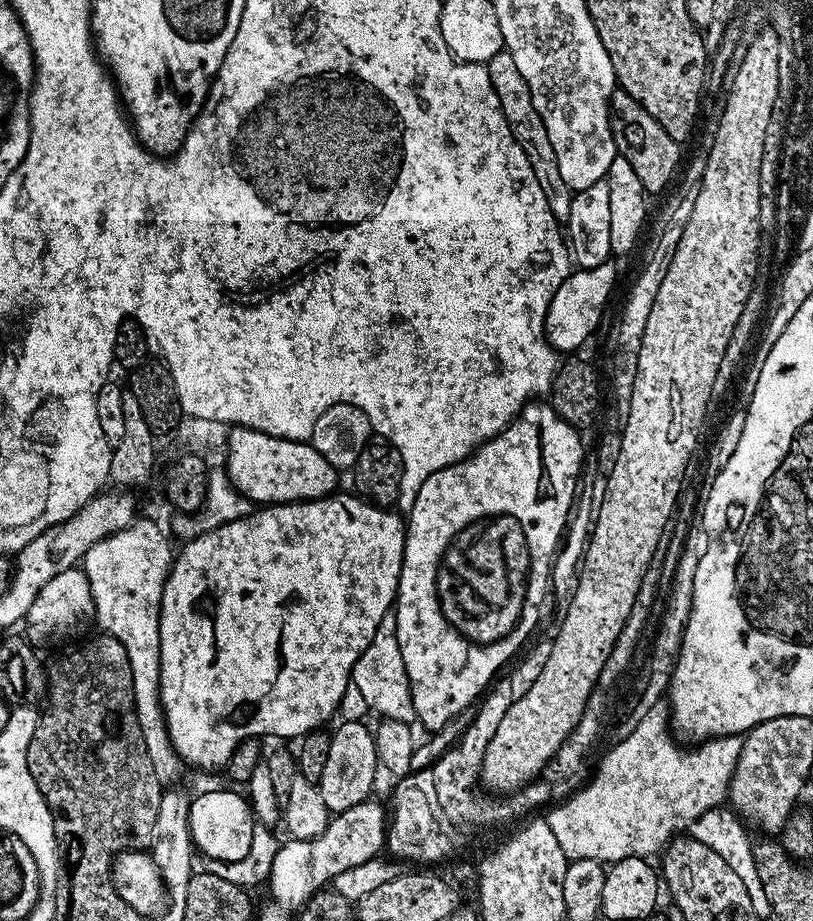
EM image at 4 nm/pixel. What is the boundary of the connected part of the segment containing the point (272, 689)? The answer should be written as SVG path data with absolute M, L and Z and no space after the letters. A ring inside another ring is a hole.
M340 495L257 507L240 520L220 524L216 529L192 538L183 545L185 548L181 552L179 549L175 553L160 603L160 702L169 740L185 765L193 764L204 772L212 772L220 767L223 769L243 740L264 736L305 736L308 732L323 729L324 723L341 707L352 679L355 660L370 646L379 622L396 599L400 567L404 561L406 524L395 511L370 504L359 495Z

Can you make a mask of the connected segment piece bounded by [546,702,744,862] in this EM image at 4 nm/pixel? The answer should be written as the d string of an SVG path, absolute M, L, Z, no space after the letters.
M664 702L650 706L650 711L642 717L642 722L638 722L634 726L634 730L630 730L628 736L620 736L617 741L617 744L601 758L600 765L596 768L596 773L594 773L594 771L591 773L587 783L563 802L557 803L555 807L551 809L551 811L553 810L552 813L547 813L546 819L548 824L551 830L553 830L555 837L558 838L558 843L562 846L562 850L565 852L569 861L598 860L601 862L615 862L617 860L625 860L631 856L648 858L651 857L651 852L657 851L656 853L659 853L661 849L667 845L669 840L673 839L677 834L691 829L692 823L694 823L696 819L702 818L709 809L719 809L721 805L727 801L728 787L732 781L734 766L738 762L738 754L744 745L743 739L741 739L740 736L717 736L711 740L697 743L695 746L681 746L674 739L673 733L670 731L670 708L669 705Z

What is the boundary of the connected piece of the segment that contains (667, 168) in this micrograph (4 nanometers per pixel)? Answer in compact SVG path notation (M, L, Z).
M622 90L613 92L608 102L608 111L618 155L630 162L630 167L638 174L645 193L662 191L671 182L672 175L680 164L681 145L670 138L670 134L666 134L666 130L662 130L662 126L658 126L658 122L654 122L654 118L650 118L650 114L646 114L642 106L634 102L634 98L630 98L630 94Z

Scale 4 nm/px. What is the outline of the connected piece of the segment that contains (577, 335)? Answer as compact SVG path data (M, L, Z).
M609 262L593 268L581 268L573 271L564 279L562 286L554 290L550 310L544 319L544 335L549 344L560 354L572 354L592 336L592 331L600 324L604 316L604 307L612 296L612 287L616 284L615 263Z

